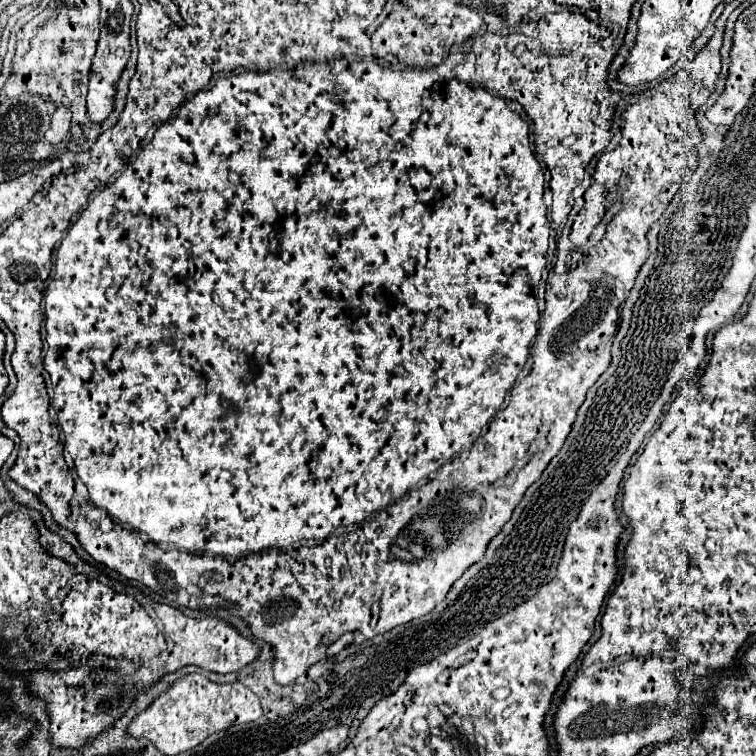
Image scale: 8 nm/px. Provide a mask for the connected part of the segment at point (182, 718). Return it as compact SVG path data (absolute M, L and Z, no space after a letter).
M191 673L179 679L159 699L155 699L153 705L129 725L129 735L147 737L165 755L177 755L181 751L197 747L217 731L229 729L231 725L237 723L255 721L259 717L261 703L259 697L249 687L241 685L239 681L229 685L217 685L203 675Z

